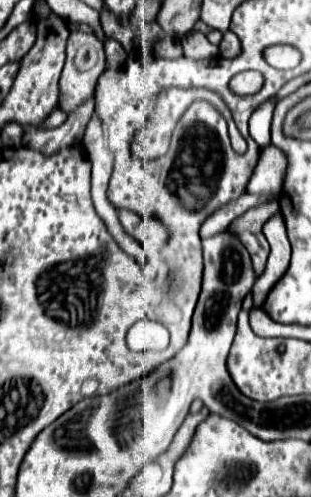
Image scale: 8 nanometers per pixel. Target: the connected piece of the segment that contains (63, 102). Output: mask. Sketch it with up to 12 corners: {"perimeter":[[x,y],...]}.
{"perimeter":[[89,32],[67,38],[59,108],[71,114],[93,96],[103,44]]}

